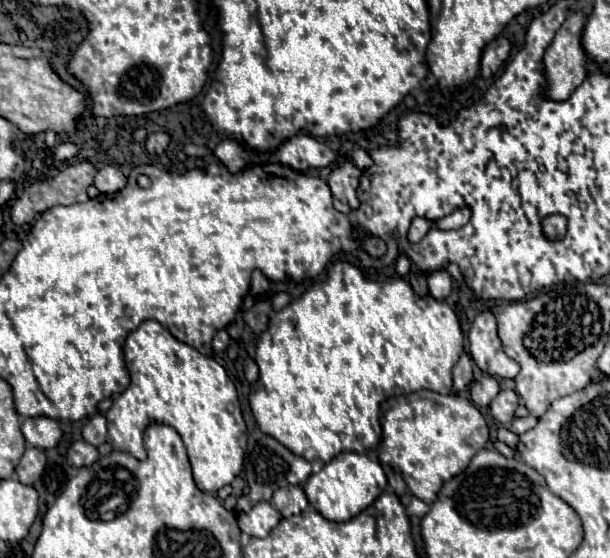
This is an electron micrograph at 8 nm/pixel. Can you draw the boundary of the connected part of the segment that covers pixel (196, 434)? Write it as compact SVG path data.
M143 321L131 331L123 345L123 355L131 383L105 415L108 442L131 453L135 459L145 459L145 427L151 421L171 425L185 443L195 485L205 493L215 493L221 487L231 485L243 467L247 429L235 385L225 369L215 359L177 341L157 321Z

